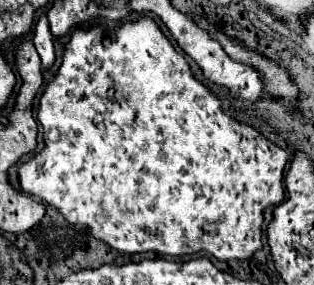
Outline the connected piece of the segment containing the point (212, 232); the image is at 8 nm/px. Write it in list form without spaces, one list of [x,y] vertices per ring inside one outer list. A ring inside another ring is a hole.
[[[141,17],[137,23],[123,23],[121,27],[113,29],[109,37],[107,31],[101,27],[77,29],[65,47],[63,63],[57,71],[57,77],[49,81],[39,101],[39,121],[43,125],[45,149],[37,153],[33,159],[29,159],[25,165],[21,165],[19,169],[21,189],[27,195],[39,197],[41,201],[59,209],[69,223],[91,227],[97,239],[105,241],[109,247],[123,253],[155,251],[165,255],[189,255],[197,251],[207,251],[221,261],[247,259],[257,249],[261,249],[263,209],[283,201],[283,169],[289,161],[289,153],[269,143],[251,125],[235,121],[227,109],[221,109],[221,101],[201,81],[193,77],[185,57],[173,49],[169,39],[163,35],[163,31],[151,17]]]

